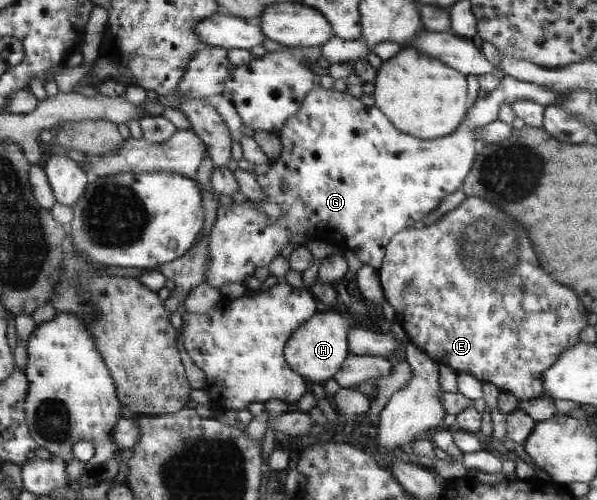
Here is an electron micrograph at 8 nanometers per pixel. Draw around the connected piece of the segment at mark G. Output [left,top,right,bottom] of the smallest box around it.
[205,75,562,289]

